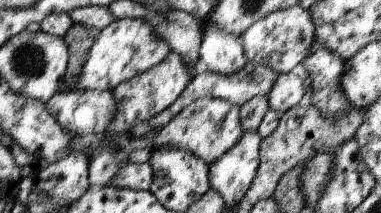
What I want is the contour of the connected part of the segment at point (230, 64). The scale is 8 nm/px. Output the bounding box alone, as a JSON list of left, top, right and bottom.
[193,23,249,76]

